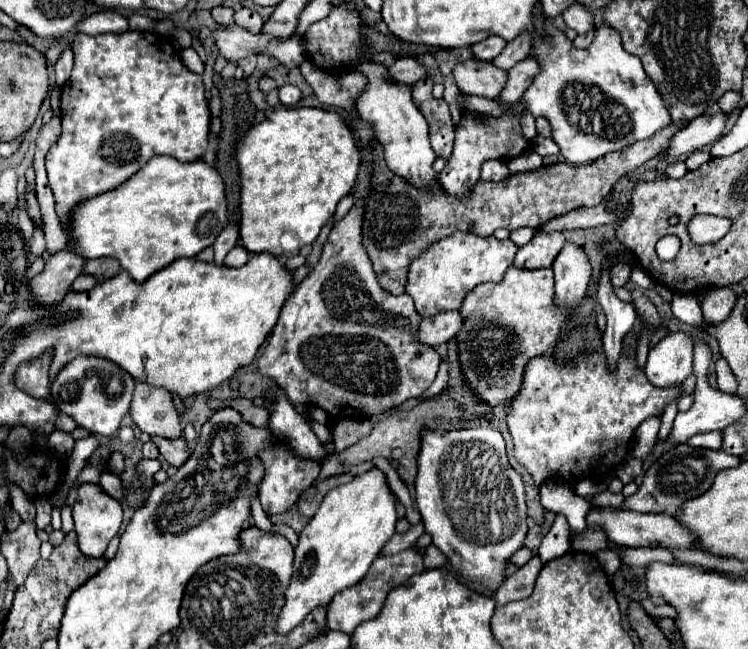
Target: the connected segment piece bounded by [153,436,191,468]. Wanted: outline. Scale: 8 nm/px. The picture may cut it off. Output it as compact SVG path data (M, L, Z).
M155 436L153 438L153 442L159 446L159 452L161 452L161 456L171 464L171 466L175 466L175 468L181 468L185 462L187 462L187 458L189 458L189 448L187 448L187 444L185 444L185 440L169 440L169 438L159 438L159 436Z

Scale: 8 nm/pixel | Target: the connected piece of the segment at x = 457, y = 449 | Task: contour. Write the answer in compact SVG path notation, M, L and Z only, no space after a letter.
M425 428L425 434L421 434L421 454L417 456L417 478L415 478L415 500L417 500L417 508L421 512L425 530L433 536L433 544L451 560L451 566L465 578L479 582L487 588L499 588L501 582L505 580L505 560L517 550L521 548L525 534L527 534L527 506L525 506L525 484L521 480L521 474L517 470L511 468L509 460L507 460L507 452L505 452L505 440L501 436L499 430L495 428L451 428L451 430L431 430Z

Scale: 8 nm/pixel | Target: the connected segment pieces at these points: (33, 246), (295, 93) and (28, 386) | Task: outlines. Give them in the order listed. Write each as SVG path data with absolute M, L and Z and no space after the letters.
M33 223L34 225L34 231L33 231L33 236L30 240L29 243L29 249L31 254L38 258L41 257L41 255L44 253L46 249L46 243L45 243L45 238L44 238L44 233L37 224Z
M287 84L287 86L279 88L279 100L281 100L281 104L285 104L285 106L295 106L295 104L301 100L301 90L299 90L297 86Z
M45 354L45 358L37 358L37 362L21 362L15 374L15 386L35 398L53 400L49 378L49 354Z

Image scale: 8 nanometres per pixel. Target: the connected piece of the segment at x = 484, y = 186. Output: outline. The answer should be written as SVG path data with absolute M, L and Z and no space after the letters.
M679 120L679 122L671 122L669 126L665 126L661 132L657 132L653 138L641 140L631 144L629 148L621 150L621 152L613 152L613 154L605 154L601 158L597 158L591 164L583 164L583 166L575 166L575 164L567 164L567 162L557 162L553 166L541 166L539 170L531 170L531 172L523 172L523 174L513 174L501 182L483 182L479 180L475 184L475 188L471 190L471 194L467 198L453 198L449 196L443 188L433 188L433 190L417 190L415 186L411 186L407 180L393 176L393 180L389 182L389 186L385 188L385 192L381 194L373 194L369 198L367 204L367 212L365 212L365 220L363 220L363 244L365 250L373 262L373 272L381 284L383 290L387 290L389 294L403 294L405 292L405 282L407 282L407 268L409 262L421 254L421 250L425 250L429 244L457 232L473 232L479 236L491 236L497 228L507 228L507 230L515 230L521 226L531 226L531 228L541 228L545 222L549 222L555 216L567 214L569 210L575 208L583 208L583 206L597 206L613 188L613 184L633 172L635 168L639 168L643 162L647 162L649 158L665 152L669 148L669 138L671 134L677 134L677 130L685 128L689 124L689 120Z

